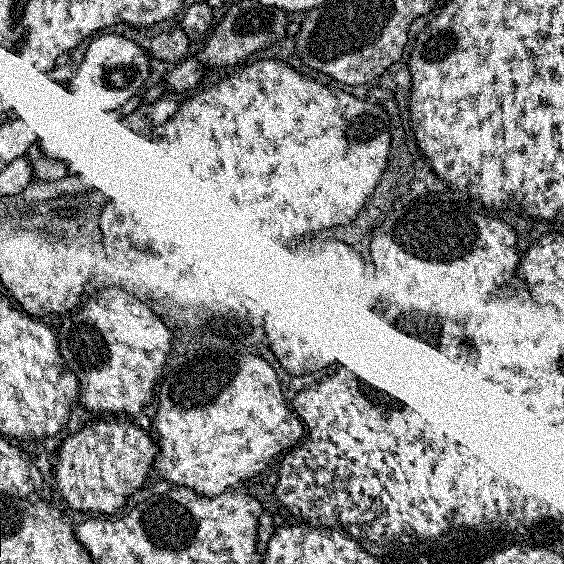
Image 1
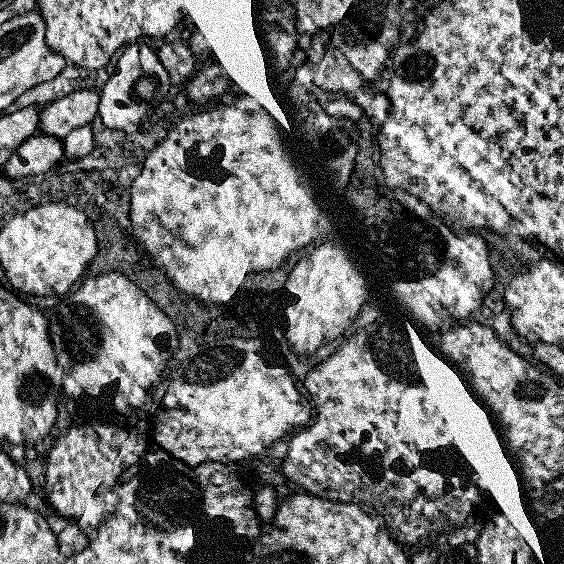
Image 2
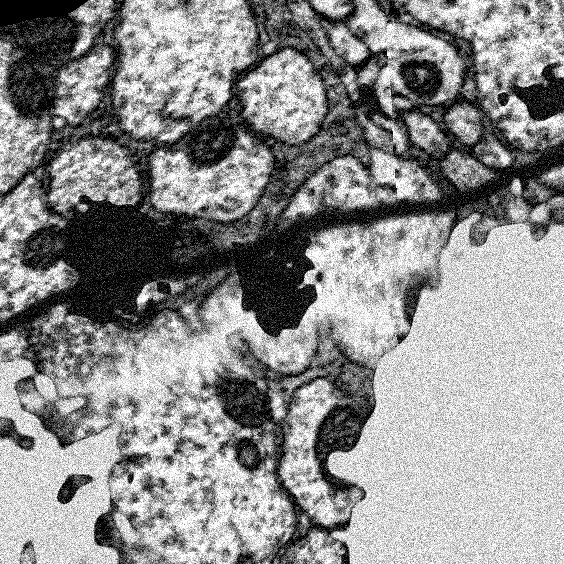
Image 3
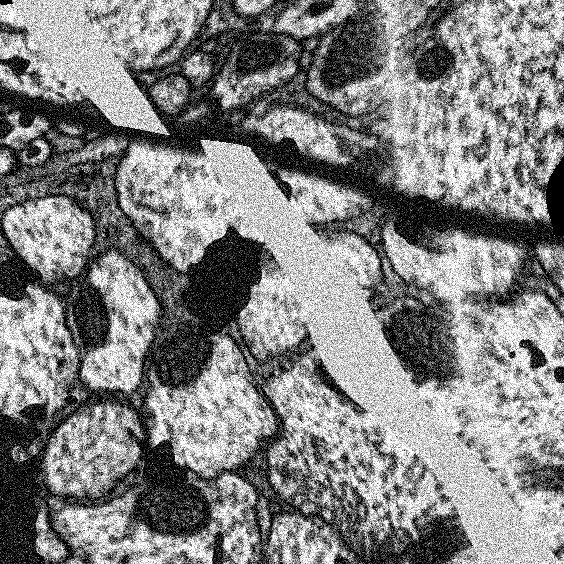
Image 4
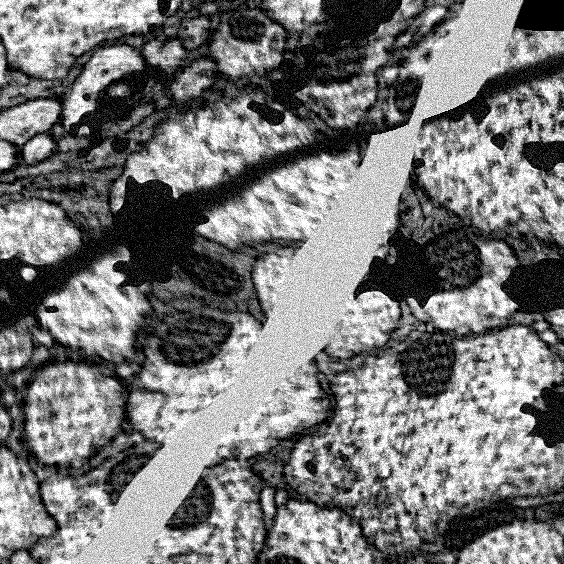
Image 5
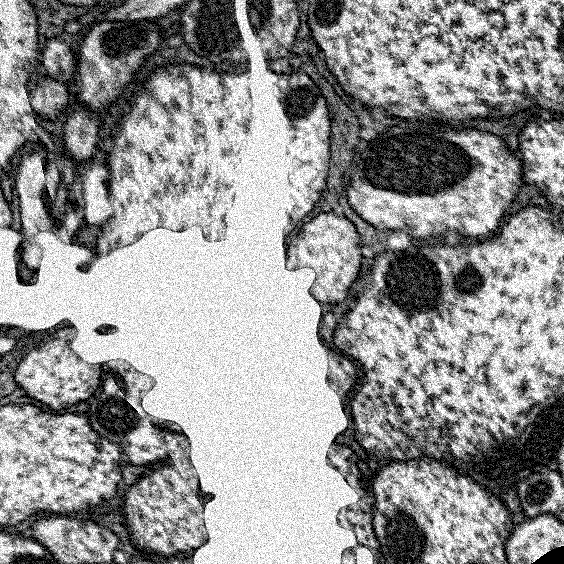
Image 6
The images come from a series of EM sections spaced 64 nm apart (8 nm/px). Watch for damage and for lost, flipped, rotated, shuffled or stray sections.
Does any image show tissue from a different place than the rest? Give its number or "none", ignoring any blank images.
none

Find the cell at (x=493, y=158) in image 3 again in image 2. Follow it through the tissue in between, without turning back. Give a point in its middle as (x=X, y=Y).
(x=202, y=44)

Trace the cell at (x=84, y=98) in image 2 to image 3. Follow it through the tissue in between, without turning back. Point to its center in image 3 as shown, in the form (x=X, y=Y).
(x=366, y=21)

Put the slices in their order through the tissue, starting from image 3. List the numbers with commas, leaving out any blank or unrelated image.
3, 6, 1, 4, 5, 2

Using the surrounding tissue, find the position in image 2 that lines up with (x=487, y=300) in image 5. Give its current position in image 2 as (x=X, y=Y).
(x=449, y=295)

